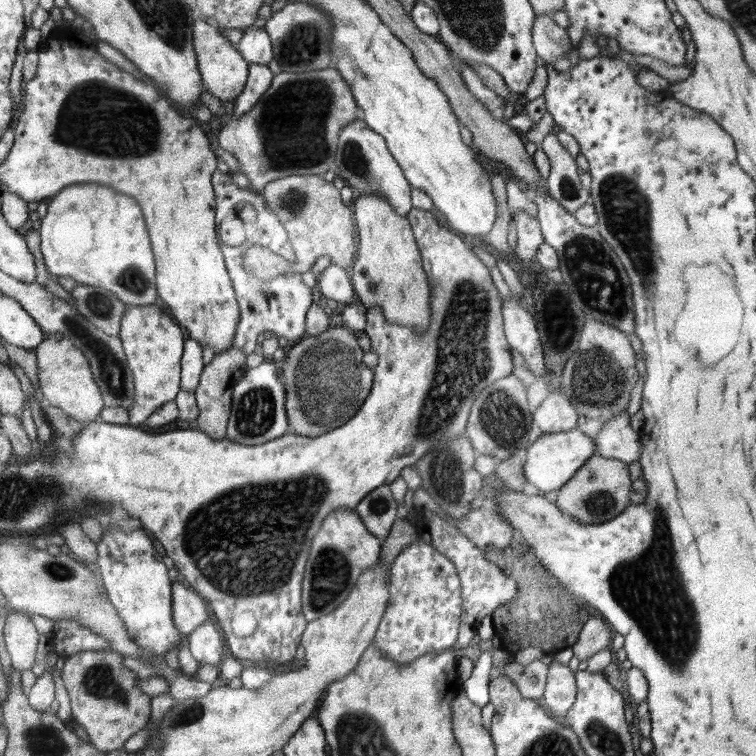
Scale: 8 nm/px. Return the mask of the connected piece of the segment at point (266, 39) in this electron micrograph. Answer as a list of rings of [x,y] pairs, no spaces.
[[[252,26],[245,29],[244,36],[236,47],[248,64],[267,65],[274,58],[272,42],[264,27]]]

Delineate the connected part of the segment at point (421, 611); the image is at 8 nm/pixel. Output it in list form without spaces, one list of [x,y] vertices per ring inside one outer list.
[[[418,537],[396,556],[389,570],[388,605],[373,640],[380,654],[396,664],[408,664],[428,652],[452,649],[463,609],[461,580],[454,563]]]

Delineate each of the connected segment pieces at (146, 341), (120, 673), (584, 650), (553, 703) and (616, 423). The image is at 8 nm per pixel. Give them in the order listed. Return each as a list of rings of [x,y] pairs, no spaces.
[[[152,304],[128,305],[121,320],[119,337],[136,390],[127,424],[138,427],[156,408],[174,401],[180,392],[184,336],[175,319],[170,318],[162,308]]]
[[[108,648],[99,651],[82,651],[68,657],[61,669],[60,676],[69,694],[73,722],[84,728],[91,743],[97,750],[108,753],[124,748],[126,741],[134,734],[146,729],[151,722],[151,696],[144,693],[138,685],[134,671],[122,665],[124,656],[120,651]]]
[[[591,616],[582,627],[577,641],[571,646],[573,656],[581,660],[588,660],[596,652],[609,648],[612,643],[610,625],[604,624],[602,618]]]
[[[552,661],[549,665],[544,696],[541,703],[555,718],[565,718],[574,704],[577,693],[574,672],[564,664]]]
[[[624,409],[603,424],[593,440],[600,456],[618,459],[627,465],[640,459],[642,444],[639,433],[630,425],[630,418],[627,409]]]

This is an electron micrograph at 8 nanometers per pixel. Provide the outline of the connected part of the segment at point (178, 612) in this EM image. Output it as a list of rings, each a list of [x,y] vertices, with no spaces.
[[[174,582],[171,587],[172,620],[176,629],[188,635],[210,618],[208,606],[203,597],[182,583]]]

